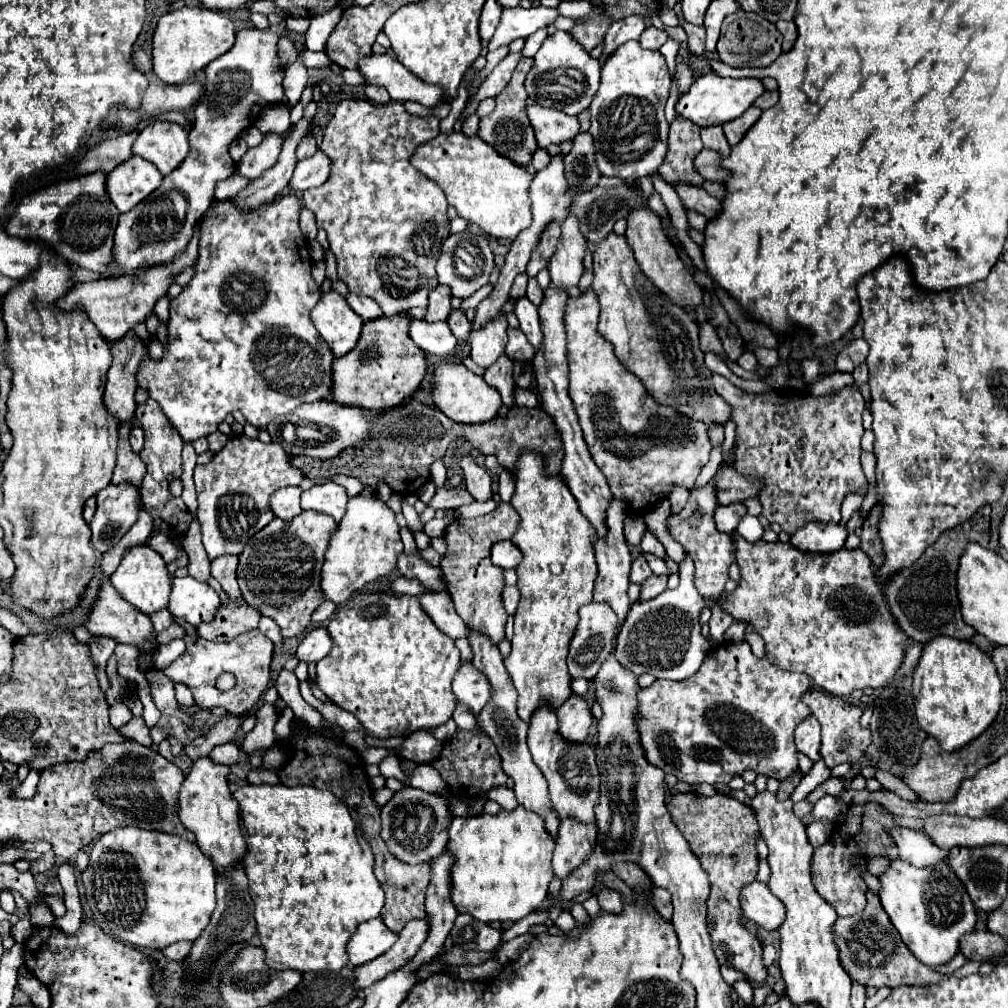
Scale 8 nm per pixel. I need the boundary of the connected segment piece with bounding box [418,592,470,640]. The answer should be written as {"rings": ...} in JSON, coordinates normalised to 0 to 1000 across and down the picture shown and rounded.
{"rings":[[[425,587],[415,591],[419,603],[423,605],[423,609],[431,615],[431,619],[444,629],[448,635],[454,633],[464,633],[464,621],[456,615],[456,611],[450,605],[448,593],[442,587]]]}

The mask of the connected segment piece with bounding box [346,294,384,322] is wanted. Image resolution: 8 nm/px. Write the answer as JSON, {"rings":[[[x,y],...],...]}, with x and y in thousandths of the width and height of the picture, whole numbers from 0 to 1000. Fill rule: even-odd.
{"rings":[[[345,292],[343,298],[345,298],[345,302],[349,304],[349,308],[351,308],[359,317],[363,317],[363,319],[381,313],[381,312],[377,310],[377,304],[371,302],[369,296],[363,296],[363,294],[357,294],[357,292]]]}

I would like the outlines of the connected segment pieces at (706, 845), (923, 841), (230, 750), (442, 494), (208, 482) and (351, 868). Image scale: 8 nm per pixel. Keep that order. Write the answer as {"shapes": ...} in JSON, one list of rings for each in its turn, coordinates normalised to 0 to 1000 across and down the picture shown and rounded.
{"shapes":[[[[673,788],[665,792],[663,806],[667,810],[667,815],[683,833],[688,849],[694,853],[696,863],[704,869],[706,883],[700,897],[702,897],[702,915],[706,921],[704,923],[706,938],[712,948],[712,954],[716,958],[726,958],[734,962],[744,974],[758,976],[762,970],[762,962],[756,956],[756,937],[734,917],[736,903],[732,893],[738,877],[748,875],[752,865],[750,829],[754,823],[746,802],[718,788],[710,788],[706,792],[692,788]]],[[[889,819],[889,821],[881,823],[881,827],[885,829],[885,833],[887,833],[889,841],[891,841],[891,849],[895,853],[911,859],[911,861],[925,859],[925,857],[940,851],[940,845],[938,843],[927,839],[923,835],[923,831],[917,829],[911,823]]],[[[232,736],[226,738],[216,738],[210,746],[208,746],[208,754],[214,758],[224,758],[230,760],[236,754],[236,740]]],[[[435,484],[433,486],[433,490],[431,490],[431,494],[427,496],[427,500],[425,502],[429,502],[431,506],[435,506],[435,504],[456,504],[456,502],[460,502],[460,500],[468,500],[470,498],[470,494],[462,488],[462,484]]],[[[240,431],[226,437],[226,440],[212,450],[210,458],[194,462],[192,476],[196,488],[196,514],[206,556],[214,556],[224,550],[238,552],[246,536],[272,514],[266,500],[268,490],[282,482],[298,482],[302,472],[298,466],[290,464],[286,456],[288,452],[278,440],[262,440]]],[[[244,778],[230,792],[236,796],[244,823],[246,847],[242,849],[242,865],[252,893],[254,923],[264,946],[262,954],[270,962],[337,964],[345,956],[343,937],[353,919],[375,911],[381,899],[381,883],[371,869],[369,843],[349,813],[345,800],[329,786],[319,786],[312,780]]]]}

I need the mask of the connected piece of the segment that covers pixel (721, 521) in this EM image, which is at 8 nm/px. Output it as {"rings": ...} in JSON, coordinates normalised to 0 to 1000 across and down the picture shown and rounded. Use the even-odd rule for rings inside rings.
{"rings":[[[722,500],[722,502],[712,502],[710,504],[710,524],[714,524],[714,528],[728,528],[734,514],[740,510],[740,502],[738,500]]]}

